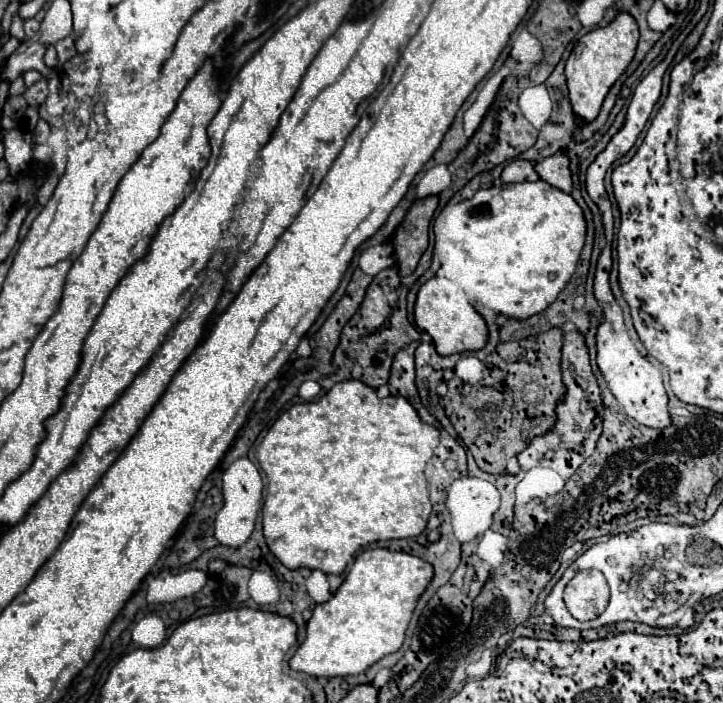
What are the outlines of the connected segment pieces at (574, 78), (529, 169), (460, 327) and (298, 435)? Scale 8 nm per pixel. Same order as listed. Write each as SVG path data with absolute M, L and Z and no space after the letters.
M620 13L606 27L598 27L594 31L586 33L582 37L582 51L578 55L572 53L568 57L566 81L568 81L570 101L572 101L574 113L580 115L584 121L596 119L610 87L624 73L624 69L630 65L634 51L636 51L636 43L638 43L638 25L636 25L634 17L630 13Z
M514 159L502 171L502 183L520 183L520 181L536 181L538 173L534 171L534 163L524 159Z
M432 277L420 287L418 297L416 297L416 305L414 305L414 321L422 331L426 331L432 337L438 355L478 351L488 341L486 321L466 301L466 297L458 289L458 285L444 279L444 277Z
M342 381L336 383L324 397L320 397L318 401L308 401L308 403L298 403L292 405L288 411L284 411L276 423L268 429L264 441L260 443L260 447L256 449L256 461L258 467L266 473L266 481L268 481L268 489L266 489L266 499L264 499L264 507L262 507L262 525L264 525L264 537L266 537L266 545L272 551L272 555L288 569L300 569L300 567L308 567L308 569L320 569L326 575L334 573L340 575L344 573L344 567L348 565L348 561L354 557L354 553L364 547L370 545L374 541L386 541L386 539L406 539L406 537L414 537L420 535L428 523L428 515L432 511L430 499L428 499L428 485L426 485L426 477L424 477L424 465L430 461L434 447L438 445L438 431L426 423L420 421L418 413L414 411L414 407L404 399L404 397L394 397L388 395L384 399L380 399L376 395L376 389L364 385L362 381Z

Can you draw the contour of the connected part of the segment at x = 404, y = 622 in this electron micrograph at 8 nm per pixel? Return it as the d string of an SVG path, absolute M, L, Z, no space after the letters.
M366 549L360 553L350 567L346 579L338 587L338 591L324 603L316 605L312 611L312 617L306 623L306 639L296 649L292 659L288 661L290 669L312 675L312 677L348 677L364 673L370 665L380 661L382 657L398 651L404 641L404 633L408 629L408 623L412 619L412 611L416 607L416 601L424 593L426 585L430 583L434 575L432 565L428 565L424 559L408 555L404 551L388 551L388 549Z

